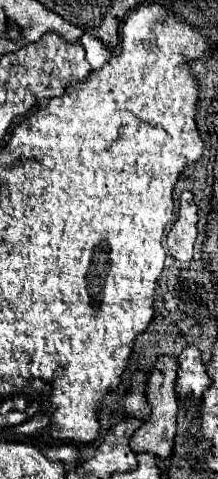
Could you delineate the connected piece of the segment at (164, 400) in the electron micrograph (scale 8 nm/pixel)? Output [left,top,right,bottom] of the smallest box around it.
[131,356,177,462]

